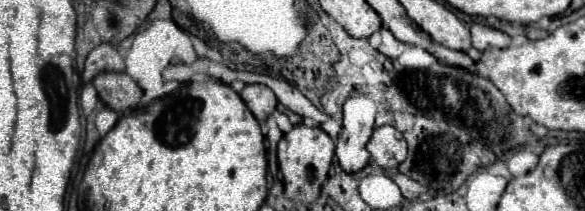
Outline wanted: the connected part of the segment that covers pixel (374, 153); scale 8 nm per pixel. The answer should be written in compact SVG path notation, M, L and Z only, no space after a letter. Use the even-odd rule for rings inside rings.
M379 126L373 130L371 140L367 142L371 158L385 170L397 168L407 158L407 142L403 134L393 126Z

